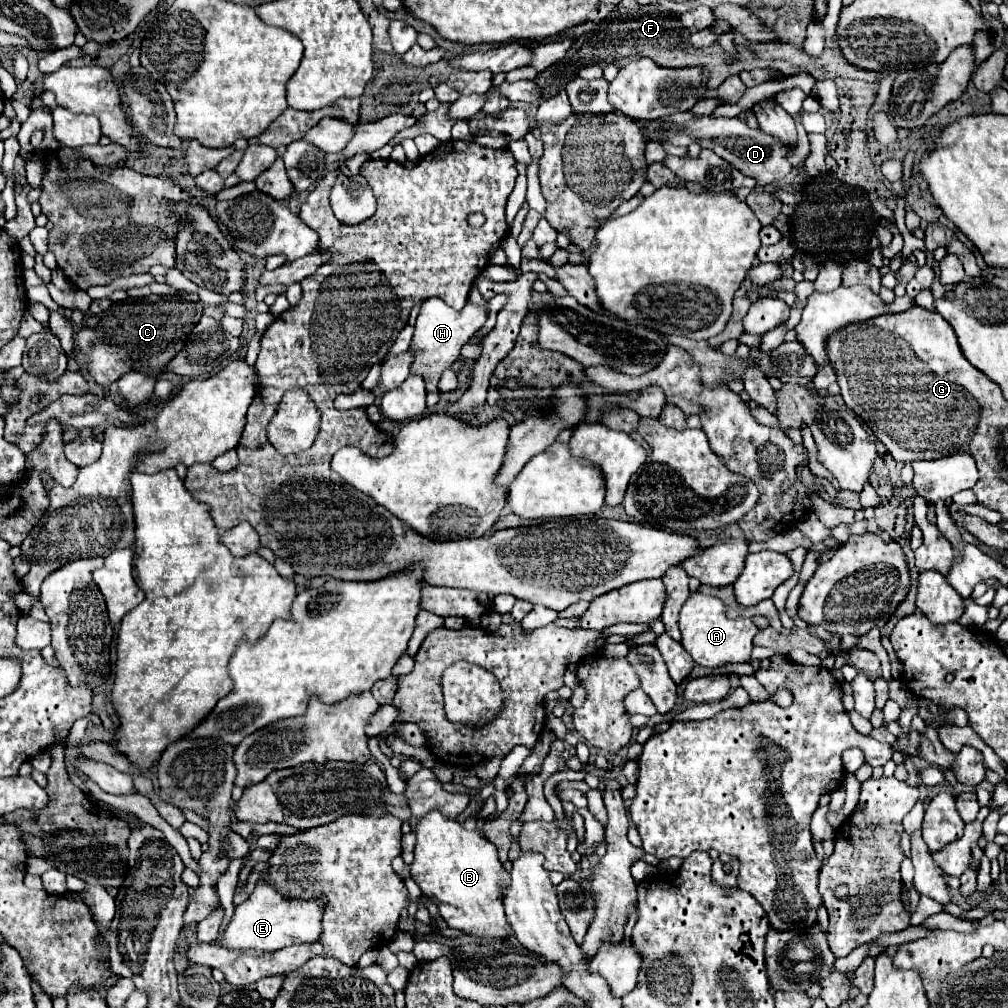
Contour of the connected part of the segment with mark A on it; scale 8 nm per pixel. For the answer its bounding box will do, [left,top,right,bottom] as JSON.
[679,593,759,667]

